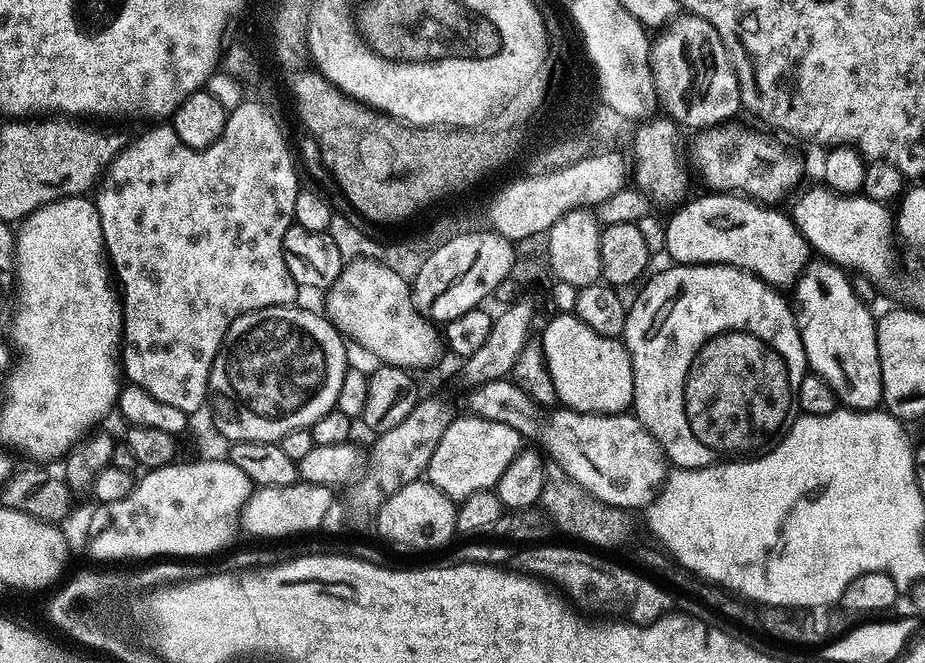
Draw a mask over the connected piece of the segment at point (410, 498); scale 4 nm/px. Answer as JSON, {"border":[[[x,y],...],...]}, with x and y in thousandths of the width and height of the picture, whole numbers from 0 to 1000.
{"border":[[[455,721],[445,730],[434,730],[419,750],[406,777],[404,796],[411,801],[413,813],[434,821],[437,827],[476,827],[488,808],[494,807],[493,769],[489,750]]]}

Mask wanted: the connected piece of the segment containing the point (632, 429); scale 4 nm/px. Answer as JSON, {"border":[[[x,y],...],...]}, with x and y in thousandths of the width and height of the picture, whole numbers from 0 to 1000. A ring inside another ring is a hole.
{"border":[[[601,612],[584,640],[584,664],[592,674],[594,685],[605,698],[610,710],[606,713],[613,722],[626,730],[631,741],[639,742],[642,753],[665,766],[695,768],[704,756],[720,712],[720,689],[714,670],[683,624],[645,627],[643,621],[622,621],[619,615]]]}

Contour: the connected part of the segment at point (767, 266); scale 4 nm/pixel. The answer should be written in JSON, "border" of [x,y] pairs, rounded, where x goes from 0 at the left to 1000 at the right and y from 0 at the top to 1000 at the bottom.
{"border":[[[765,293],[770,296],[757,296],[754,302],[745,300],[743,305],[736,306],[730,315],[731,320],[722,332],[722,345],[718,350],[718,368],[722,373],[722,380],[728,388],[725,389],[732,398],[790,398],[794,404],[800,404],[813,415],[823,419],[826,427],[836,431],[844,431],[843,428],[852,428],[852,431],[859,430],[861,424],[865,421],[867,412],[872,406],[876,397],[876,370],[868,350],[862,344],[861,336],[857,335],[855,324],[851,318],[842,320],[842,312],[827,311],[825,306],[818,305],[803,293]]]}

